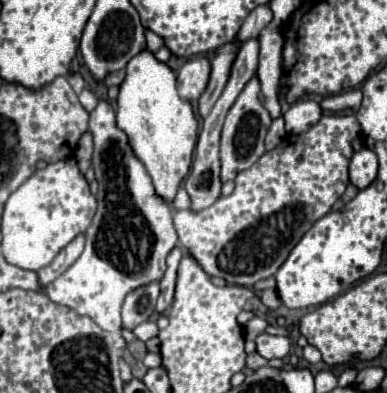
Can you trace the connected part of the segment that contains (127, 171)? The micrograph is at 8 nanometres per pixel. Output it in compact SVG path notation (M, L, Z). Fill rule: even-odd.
M99 100L91 112L89 130L95 140L91 166L99 184L97 212L85 236L85 250L61 278L47 286L47 296L61 306L69 306L81 316L89 316L99 328L121 330L121 306L125 294L143 286L145 282L161 280L165 272L165 258L177 246L177 232L173 230L171 206L155 192L145 164L135 156L129 138L117 128L115 110L109 102Z

